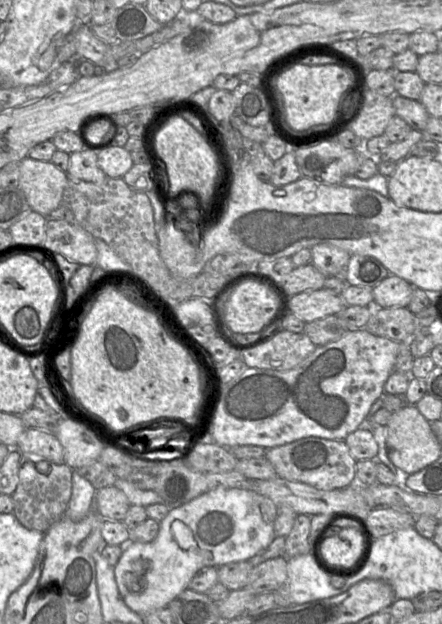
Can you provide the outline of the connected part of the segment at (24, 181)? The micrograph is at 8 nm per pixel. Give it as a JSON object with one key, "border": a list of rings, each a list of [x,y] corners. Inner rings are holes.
{"border":[[[26,157],[20,162],[19,189],[24,193],[31,210],[49,216],[63,202],[67,186],[67,172],[51,161]]]}

